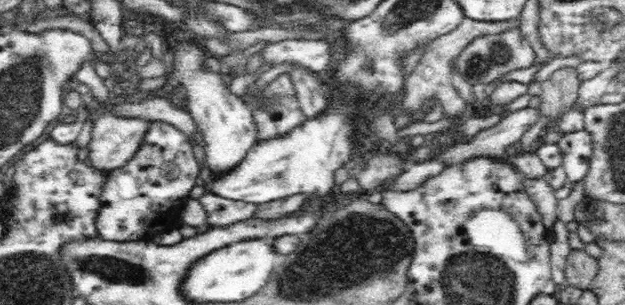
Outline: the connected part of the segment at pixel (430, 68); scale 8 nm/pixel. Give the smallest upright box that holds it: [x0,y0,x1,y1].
[394,17,522,126]

